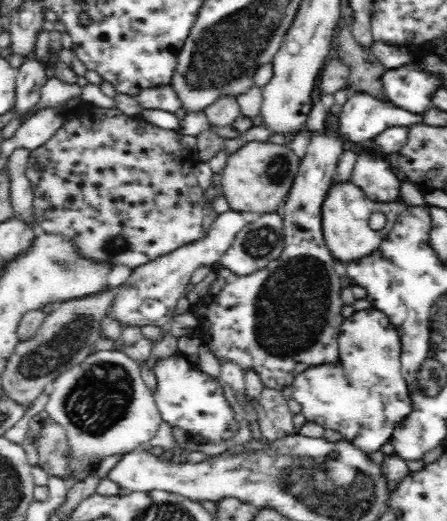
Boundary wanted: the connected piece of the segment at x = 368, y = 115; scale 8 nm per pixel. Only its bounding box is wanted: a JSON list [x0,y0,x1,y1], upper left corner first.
[335,93,425,144]

